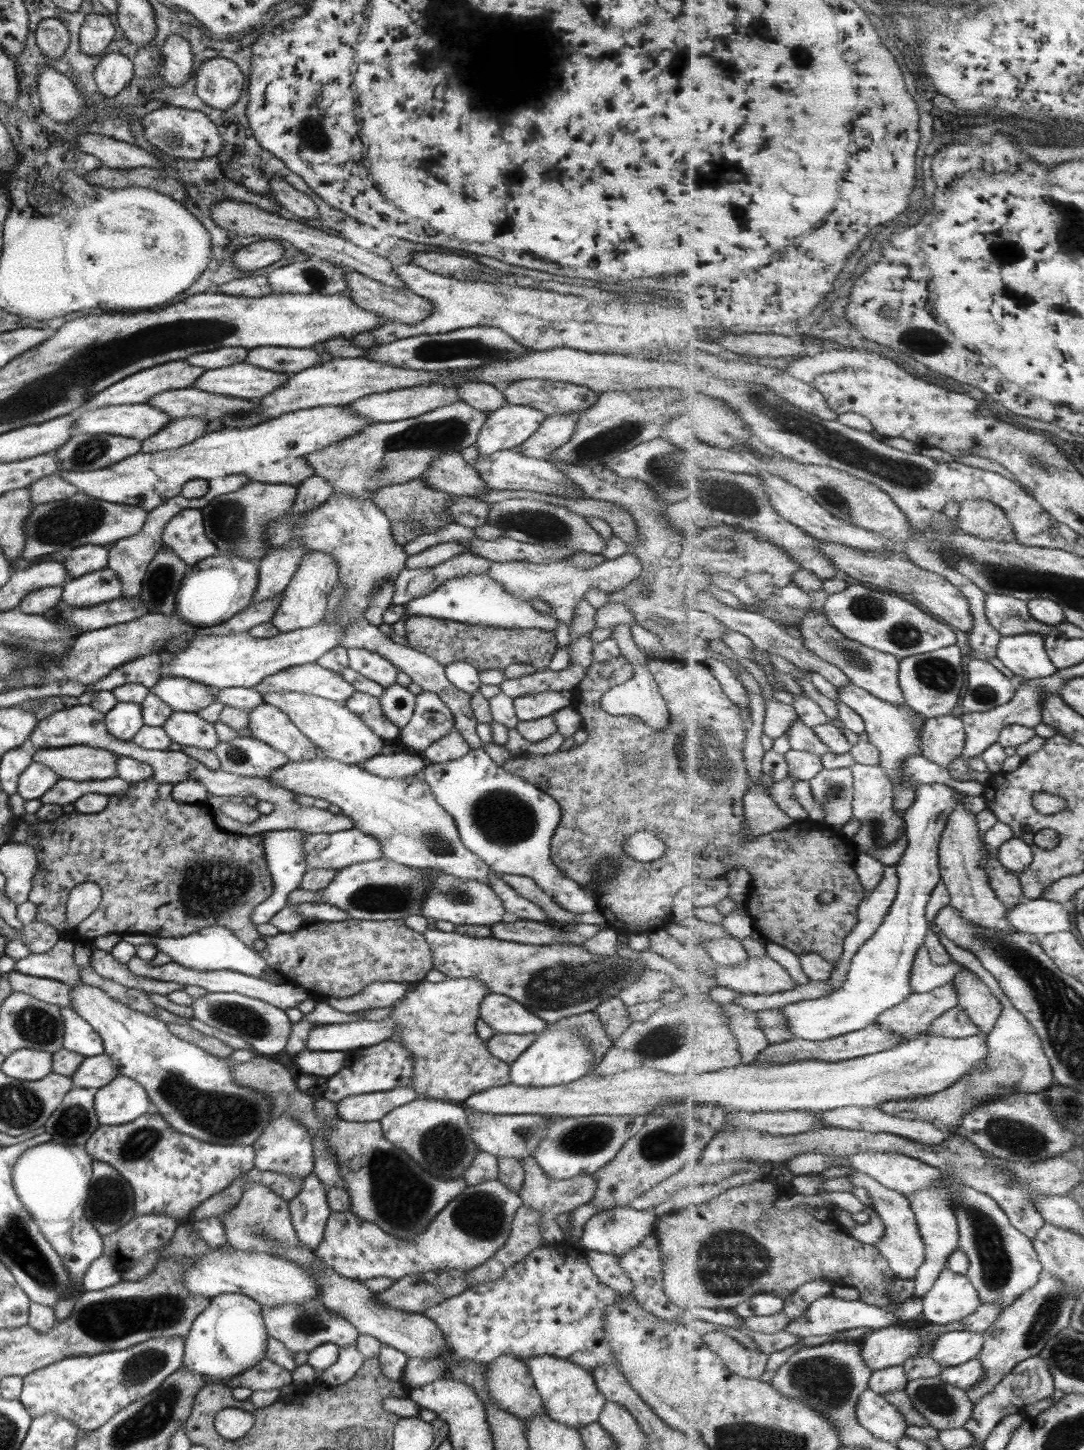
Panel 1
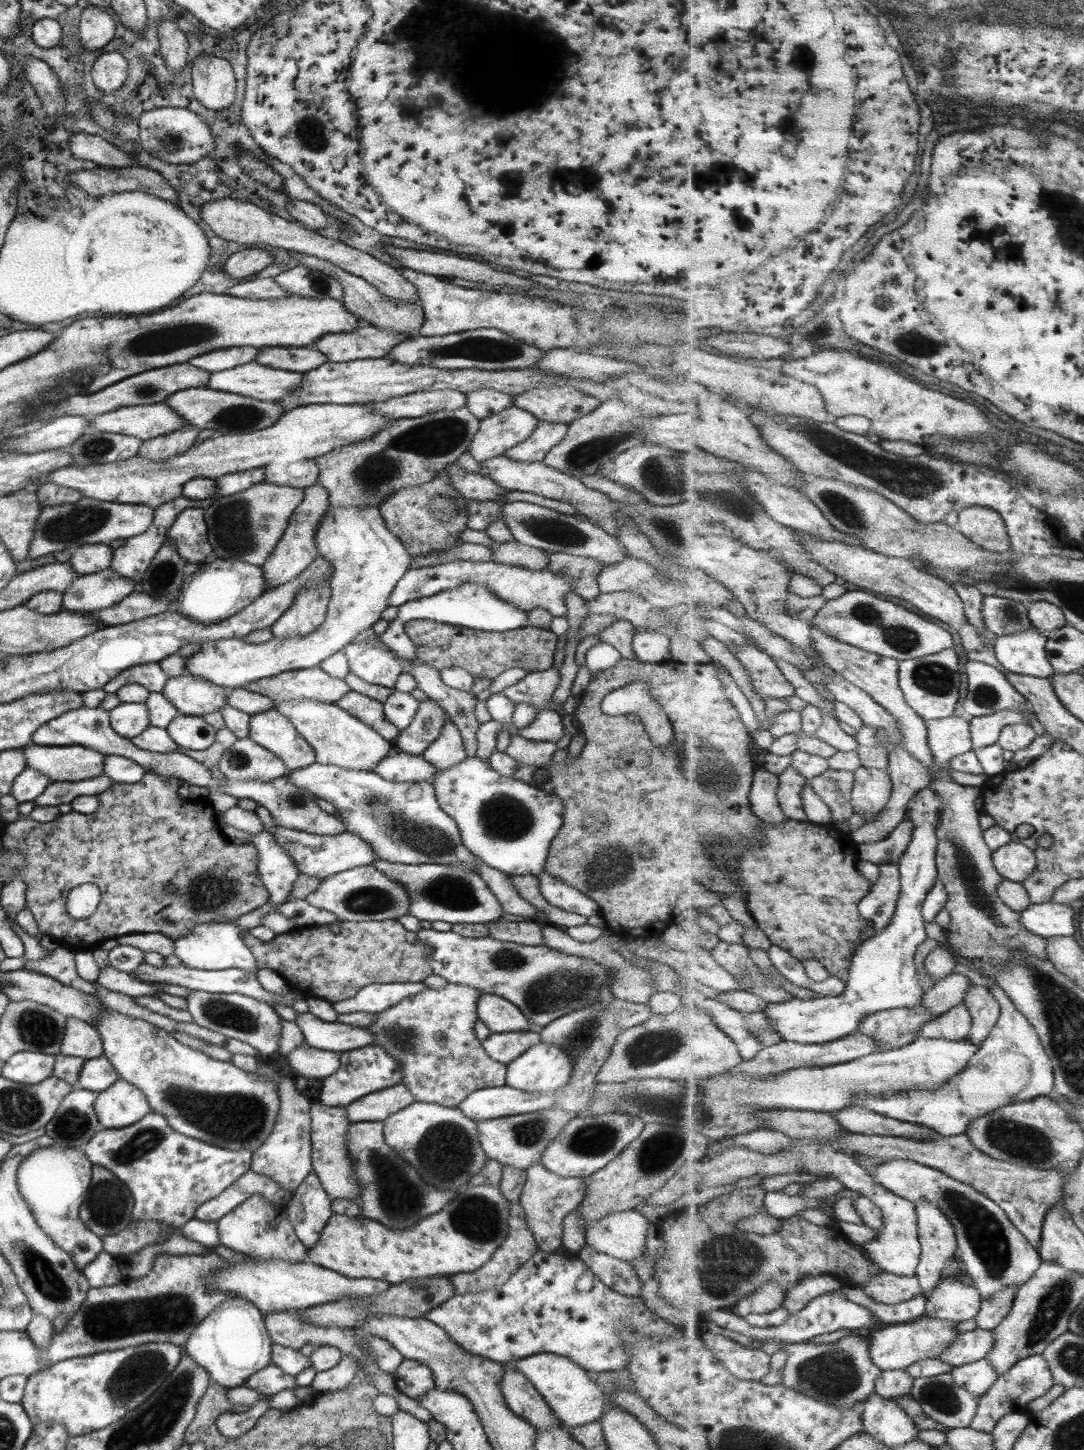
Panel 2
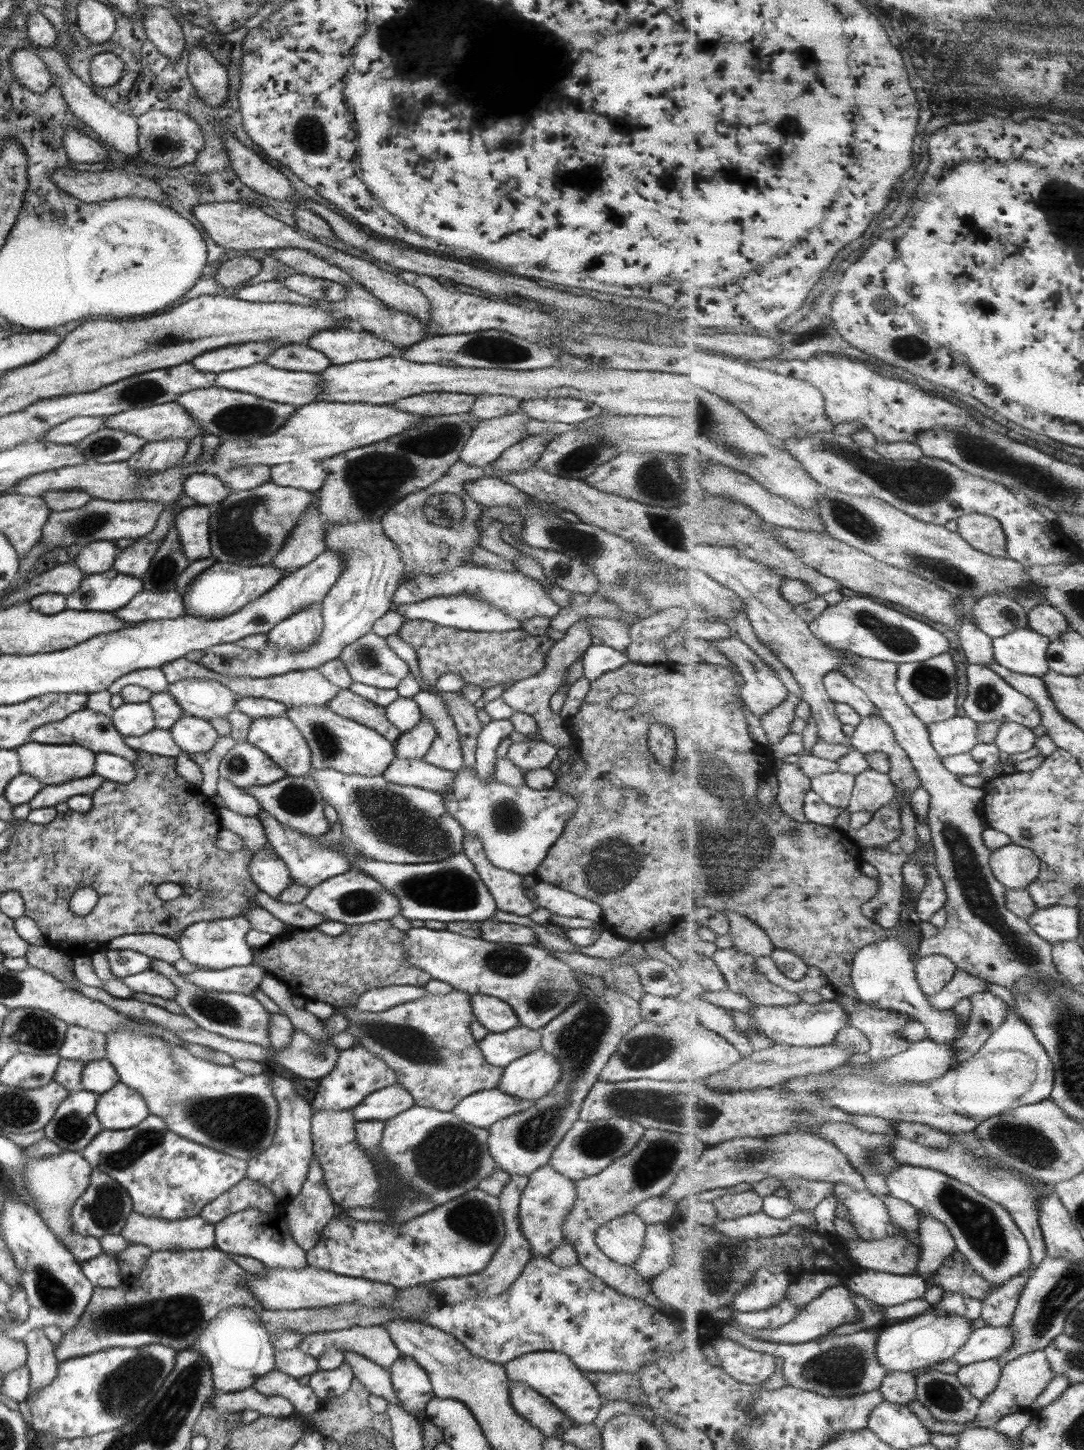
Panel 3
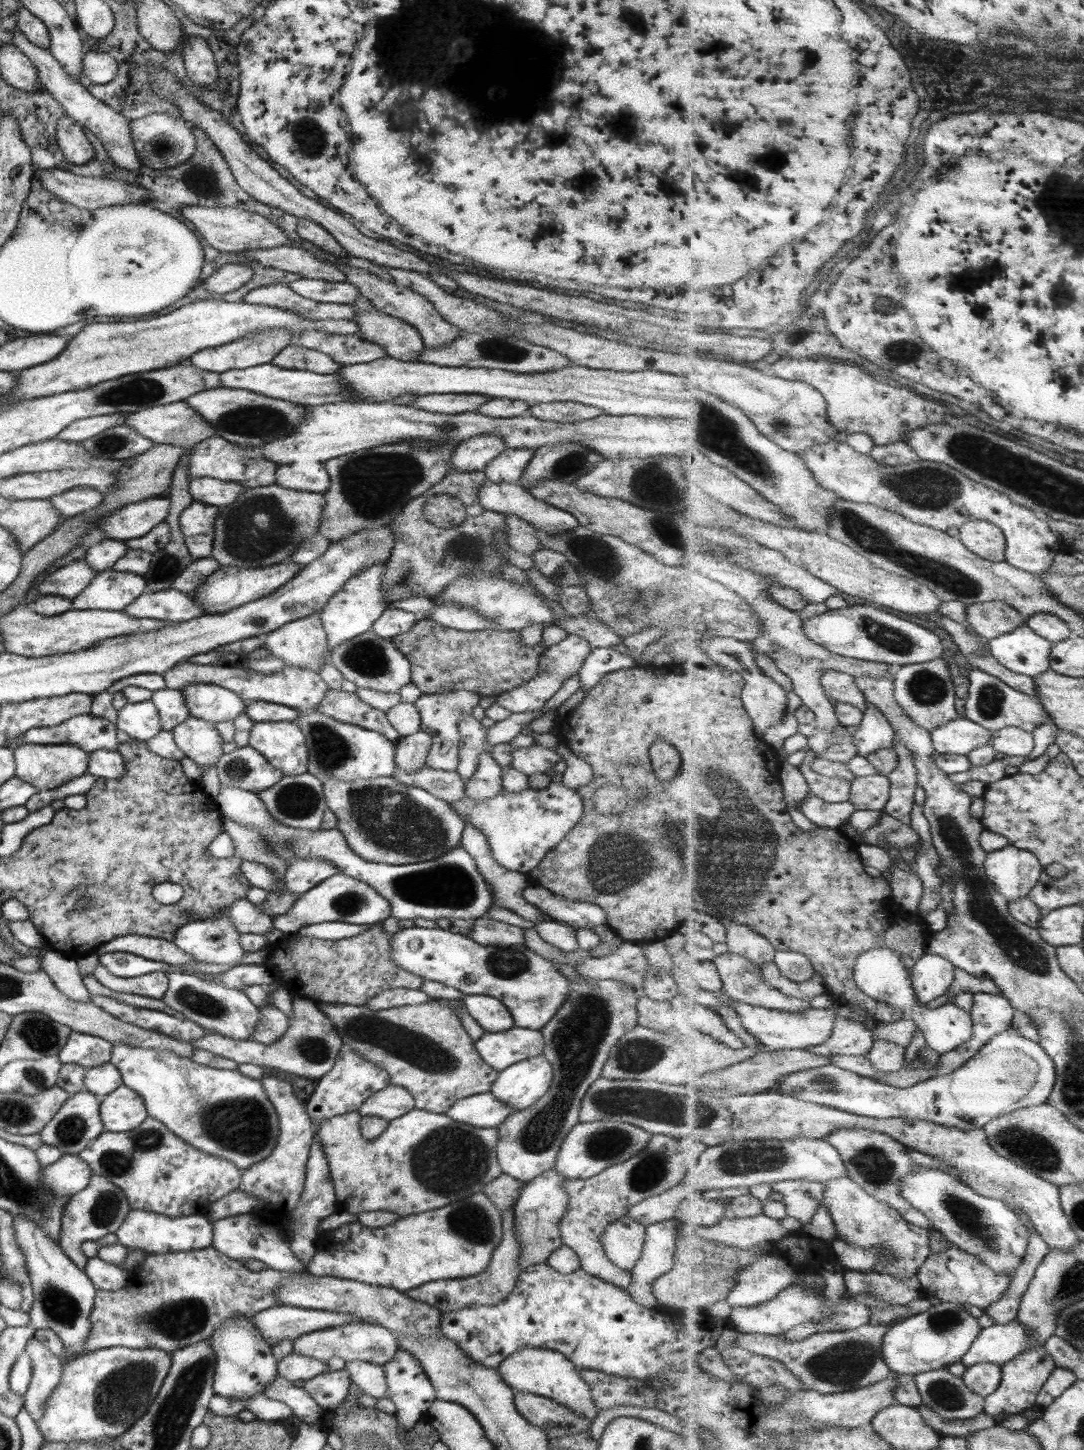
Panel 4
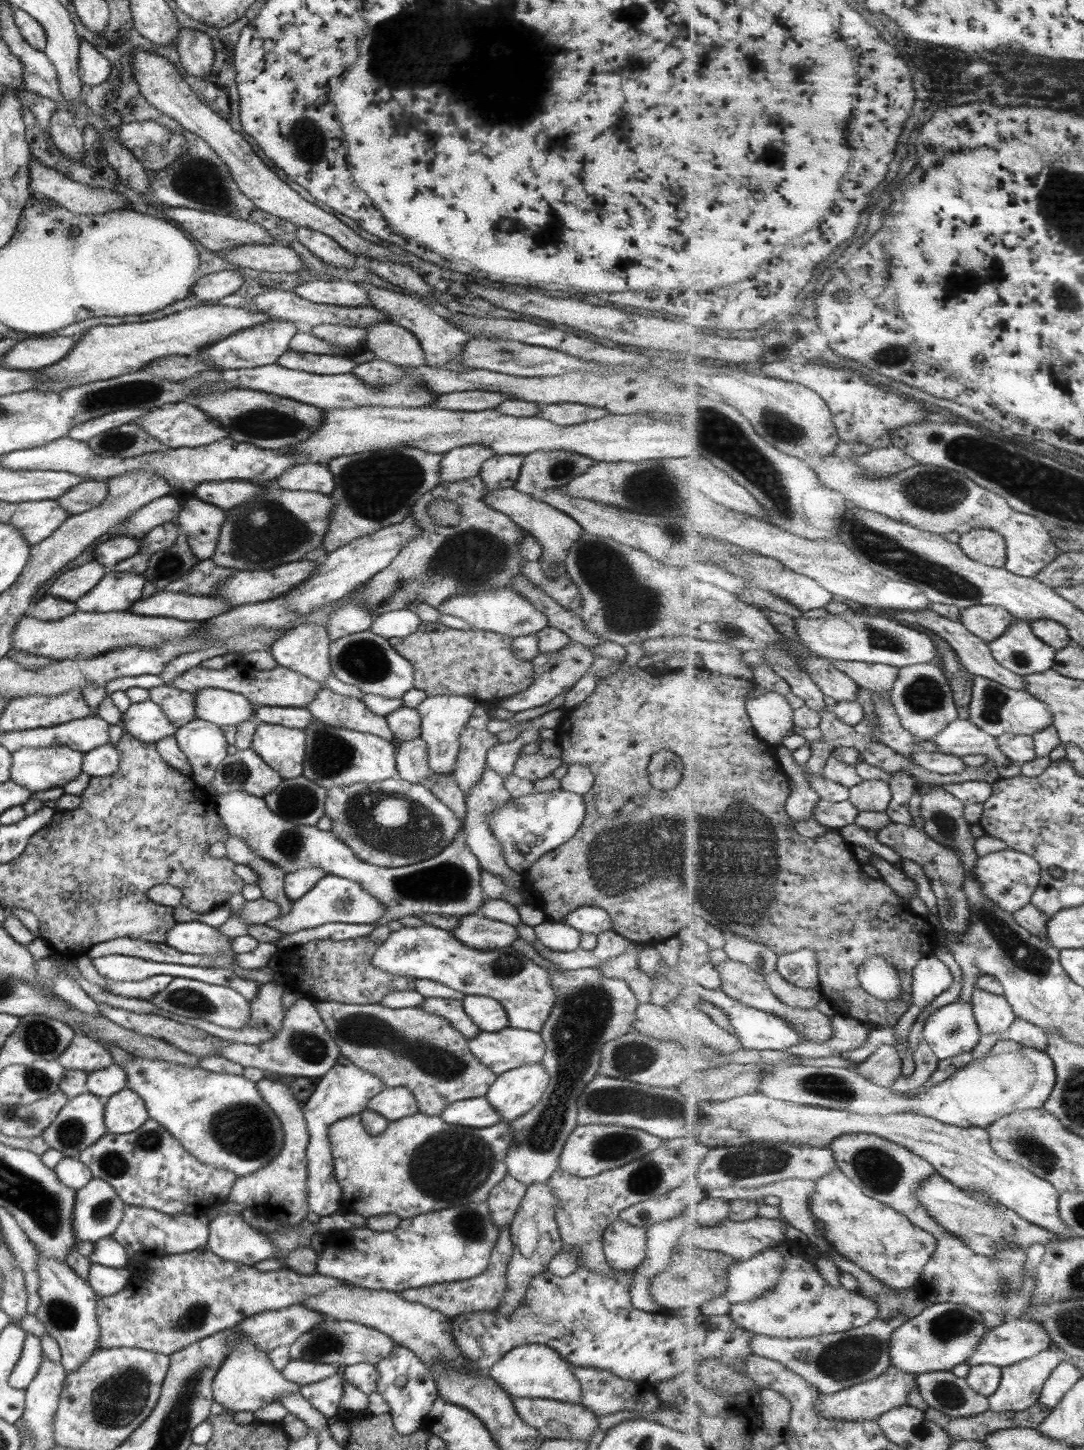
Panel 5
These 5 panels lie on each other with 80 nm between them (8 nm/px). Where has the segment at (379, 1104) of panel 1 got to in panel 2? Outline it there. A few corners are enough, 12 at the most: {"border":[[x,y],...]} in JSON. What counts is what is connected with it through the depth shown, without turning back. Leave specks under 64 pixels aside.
{"border":[[403,1083],[347,1104],[349,1123],[379,1122],[409,1106]]}

